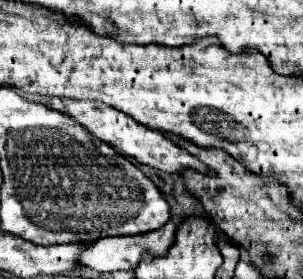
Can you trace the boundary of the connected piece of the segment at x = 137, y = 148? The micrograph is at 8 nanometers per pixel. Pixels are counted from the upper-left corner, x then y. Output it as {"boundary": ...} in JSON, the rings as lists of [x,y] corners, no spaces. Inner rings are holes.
{"boundary":[[[67,98],[67,100],[63,100],[63,104],[65,104],[65,114],[69,118],[73,118],[81,126],[85,126],[85,130],[91,136],[95,136],[101,142],[107,142],[111,148],[119,150],[119,154],[125,154],[129,158],[135,158],[141,164],[149,164],[149,166],[159,168],[169,174],[179,174],[185,168],[209,172],[203,162],[199,162],[189,152],[181,150],[179,146],[175,146],[171,142],[171,138],[167,138],[165,134],[159,134],[155,130],[147,130],[147,126],[139,126],[139,122],[135,122],[133,118],[127,118],[127,114],[123,114],[119,110],[111,110],[111,106],[107,106],[103,102],[83,102],[83,100],[69,100]]]}

